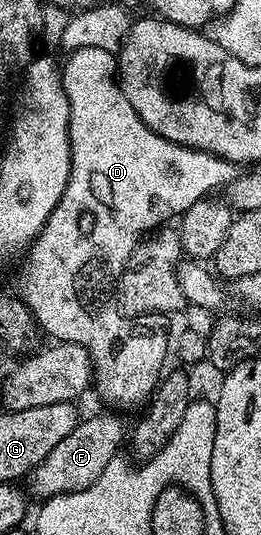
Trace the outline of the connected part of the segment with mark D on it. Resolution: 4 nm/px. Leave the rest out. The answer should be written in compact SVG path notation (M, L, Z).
M80 47L73 50L69 54L70 57L65 62L61 62L62 83L64 85L64 95L68 97L68 107L70 108L70 174L68 175L68 183L64 187L64 195L60 195L60 203L56 203L56 207L52 211L52 215L48 215L48 219L44 223L44 227L38 233L38 238L30 244L24 256L21 258L22 270L18 273L18 289L16 288L17 296L21 297L22 302L27 305L32 311L35 321L38 323L39 330L43 334L46 333L52 337L55 342L71 341L74 344L83 345L87 349L93 365L93 388L98 388L98 393L107 401L107 406L117 407L119 410L126 409L129 405L145 406L149 402L150 396L153 395L158 387L160 374L163 372L162 364L166 361L166 352L170 353L172 349L172 341L169 337L134 337L134 329L131 318L120 313L118 306L118 282L123 276L123 270L127 266L127 261L132 255L138 243L147 235L154 233L159 227L170 223L174 217L186 213L188 207L192 207L192 203L207 198L212 189L225 187L231 181L235 180L240 174L239 166L233 161L226 161L222 157L217 157L211 153L205 153L199 149L192 147L184 147L172 143L168 139L164 139L160 135L156 135L156 131L152 131L140 119L140 115L136 115L136 111L132 107L132 103L128 103L128 99L124 95L122 86L118 83L118 58L113 52L104 47Z

